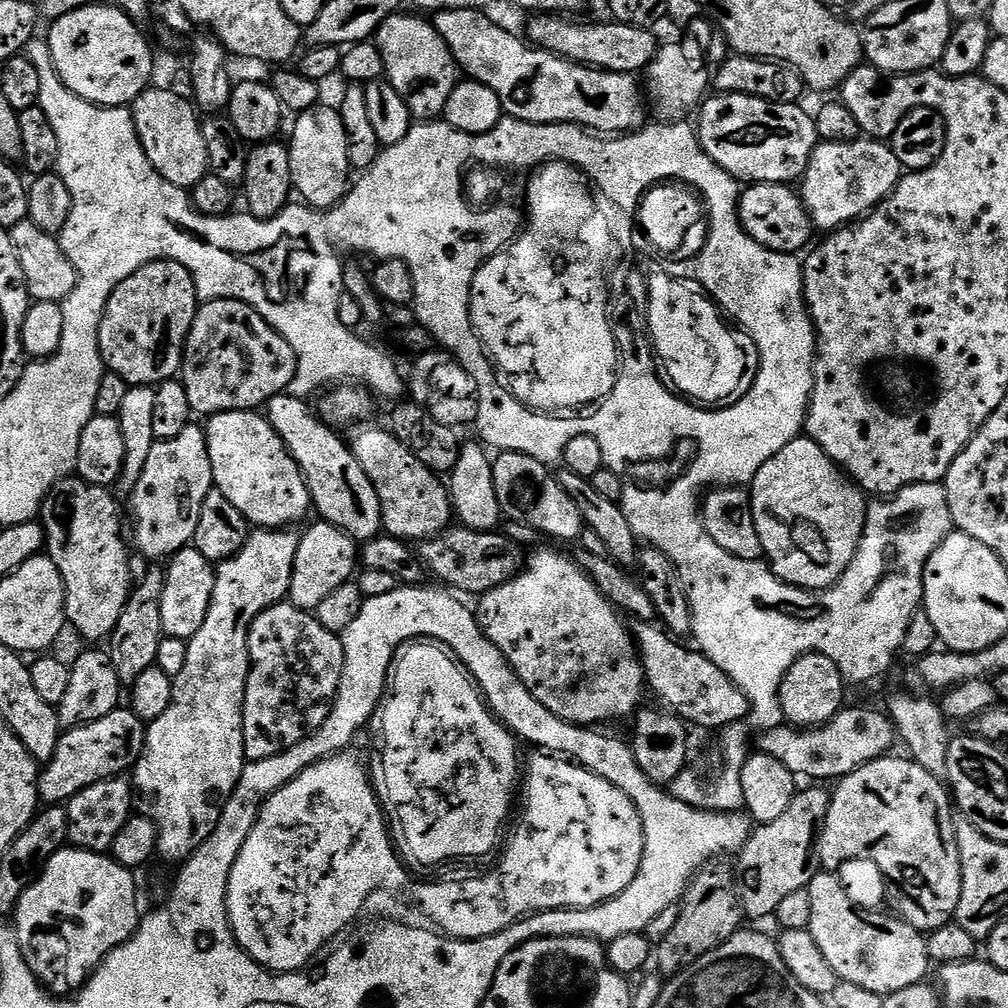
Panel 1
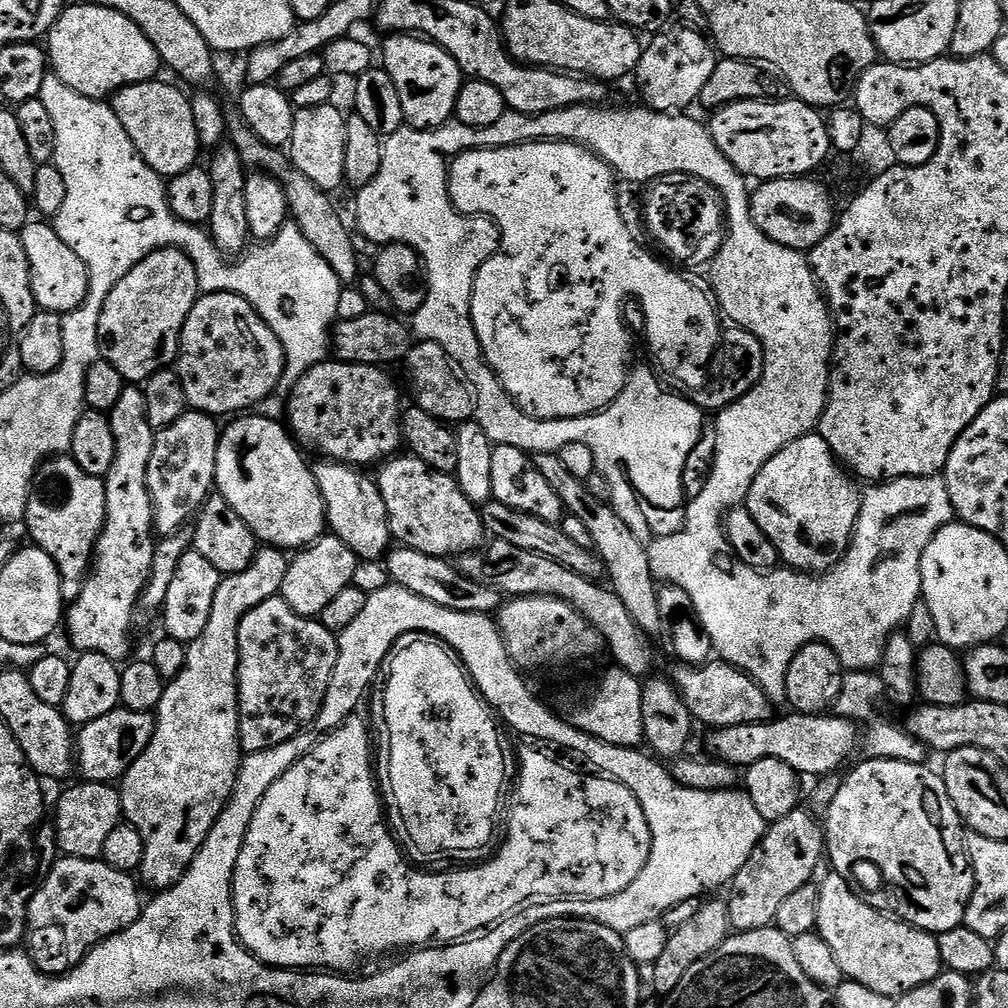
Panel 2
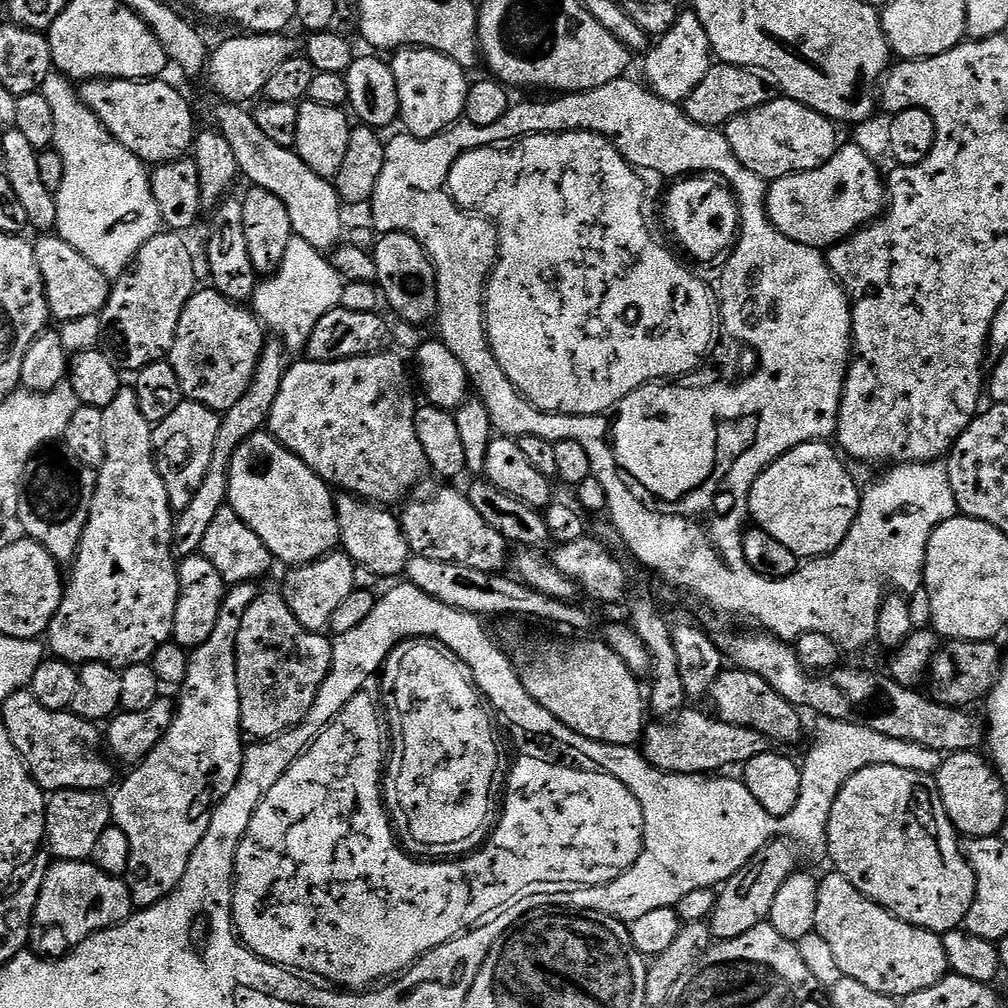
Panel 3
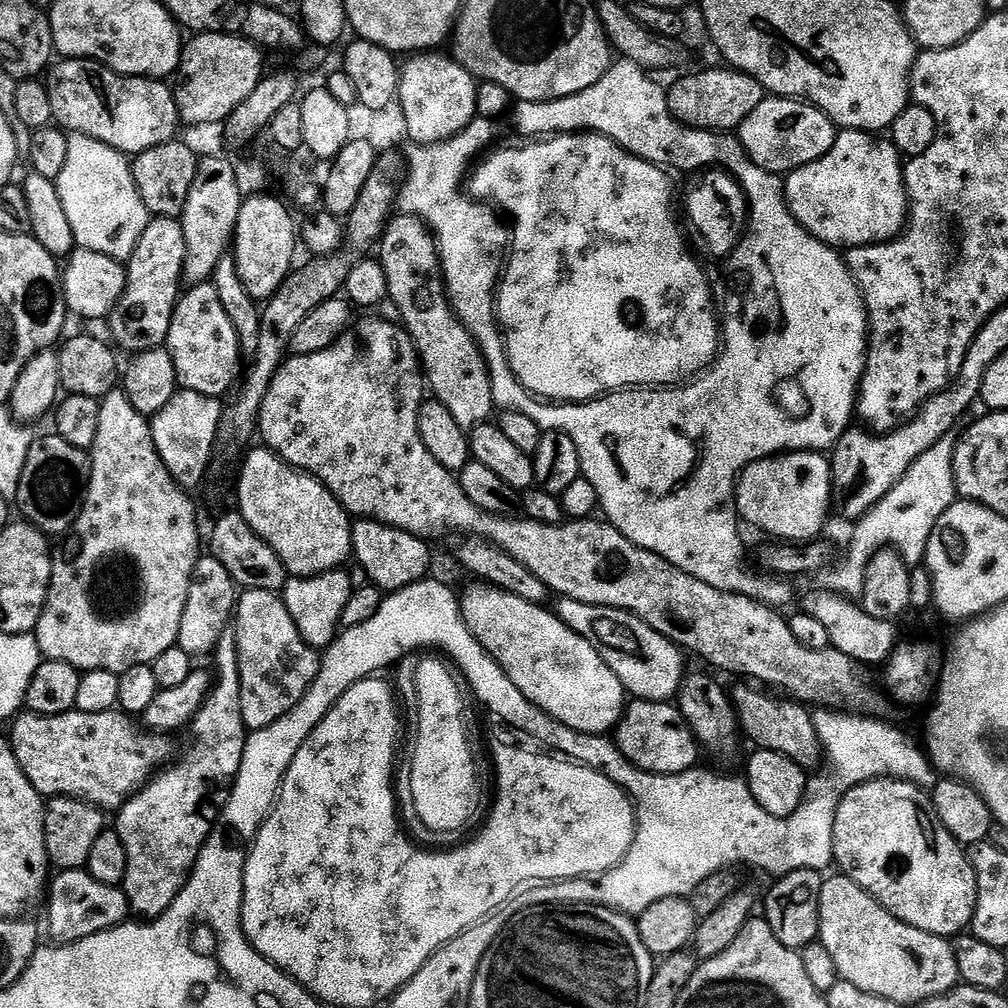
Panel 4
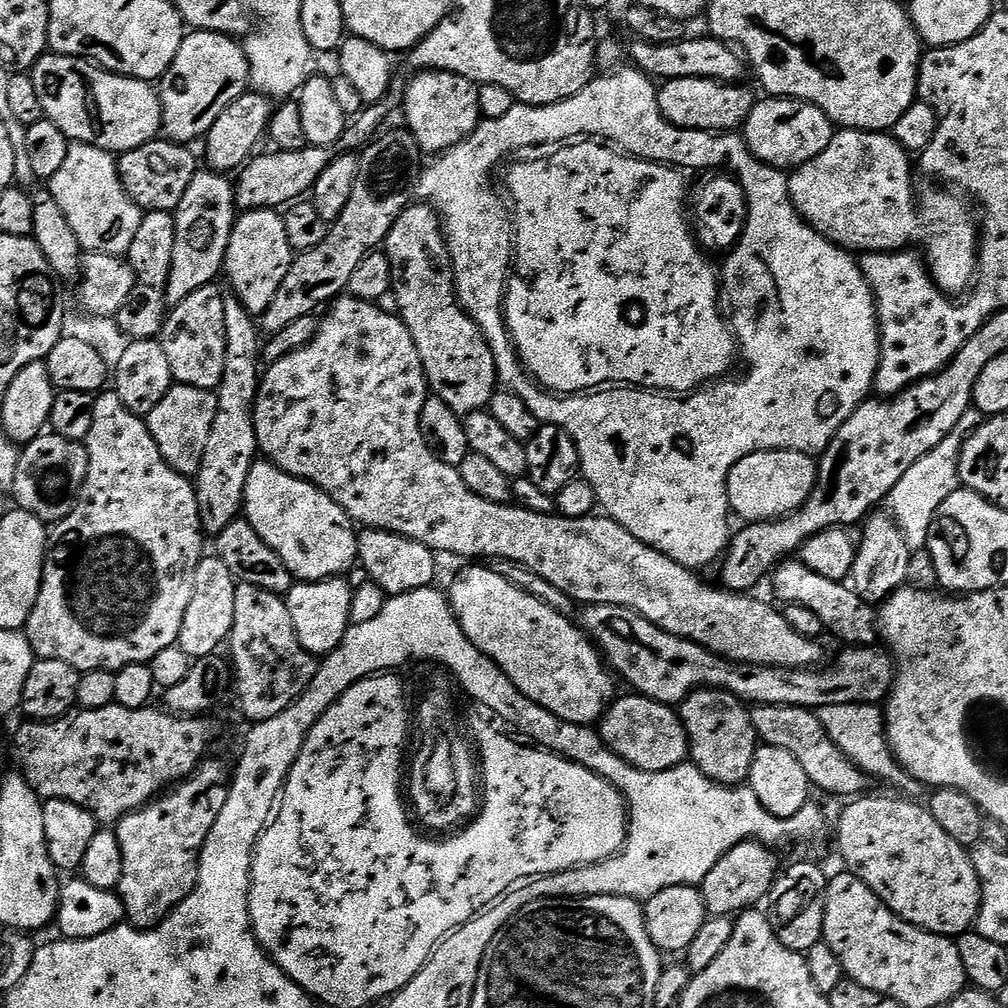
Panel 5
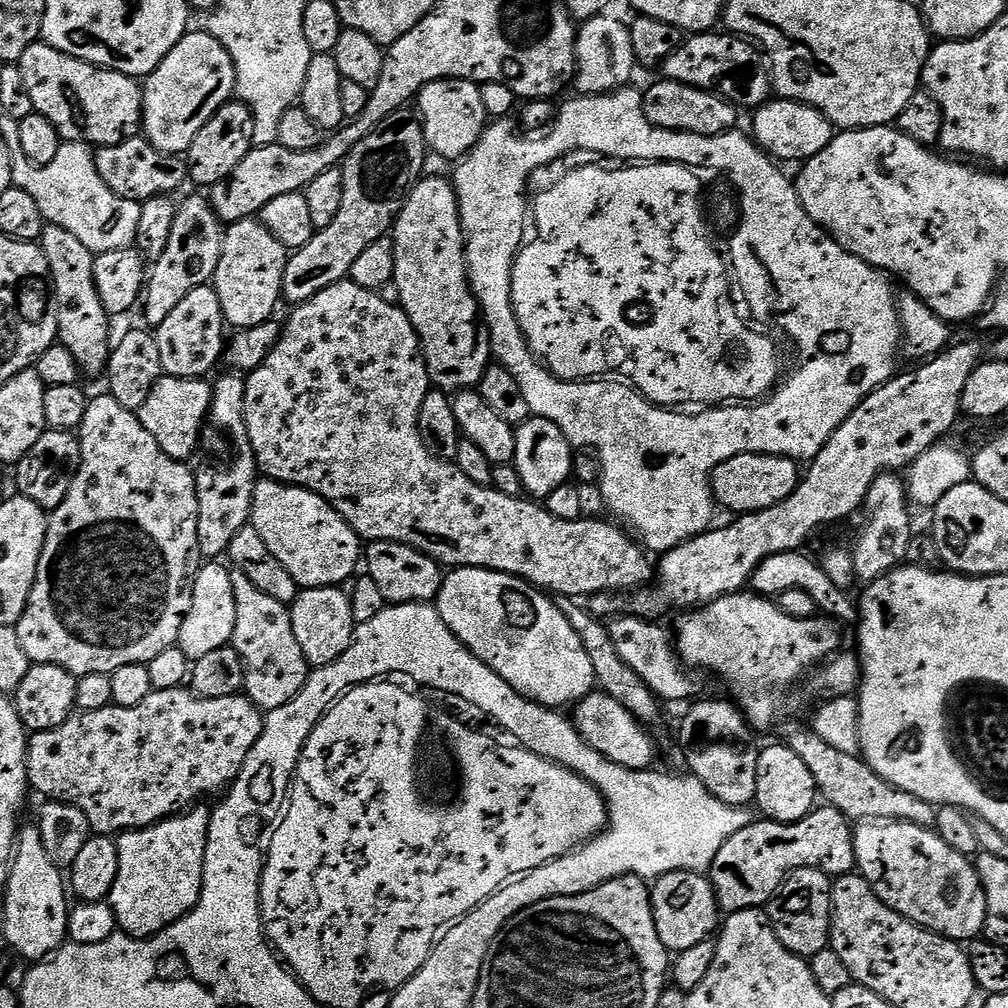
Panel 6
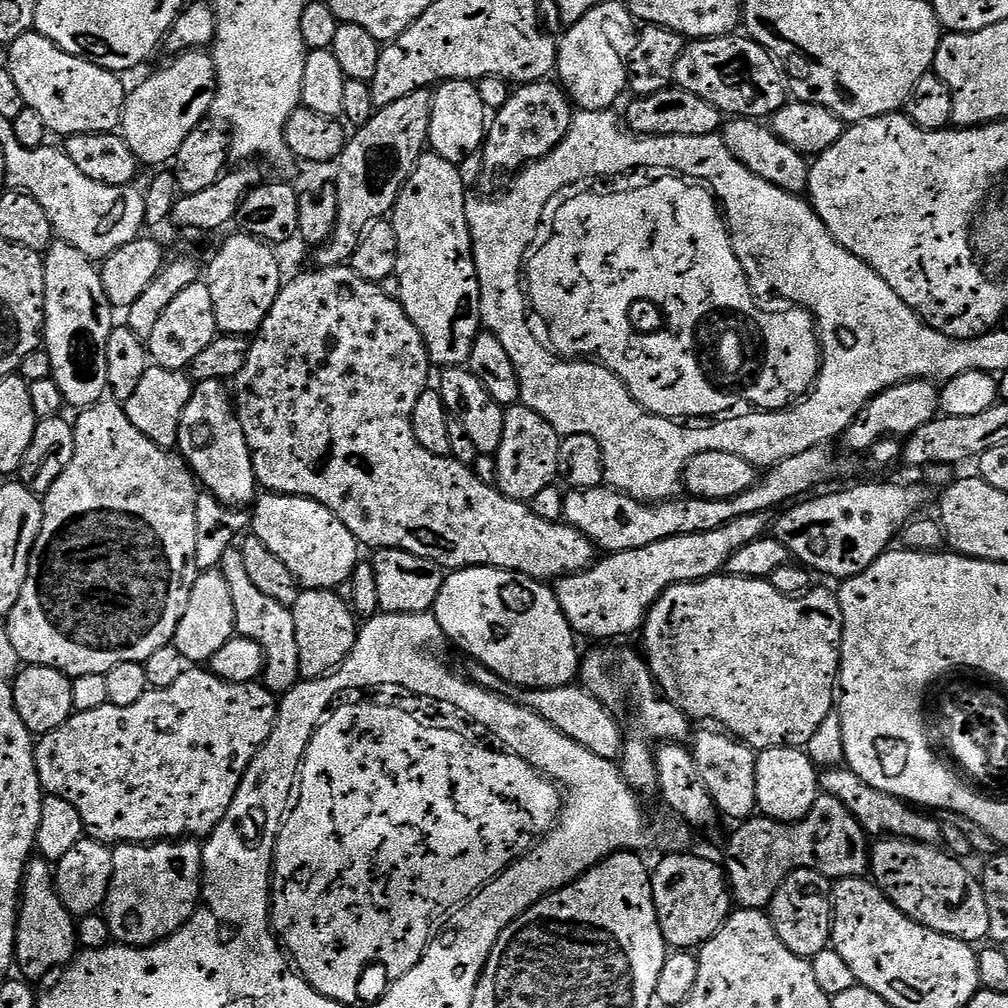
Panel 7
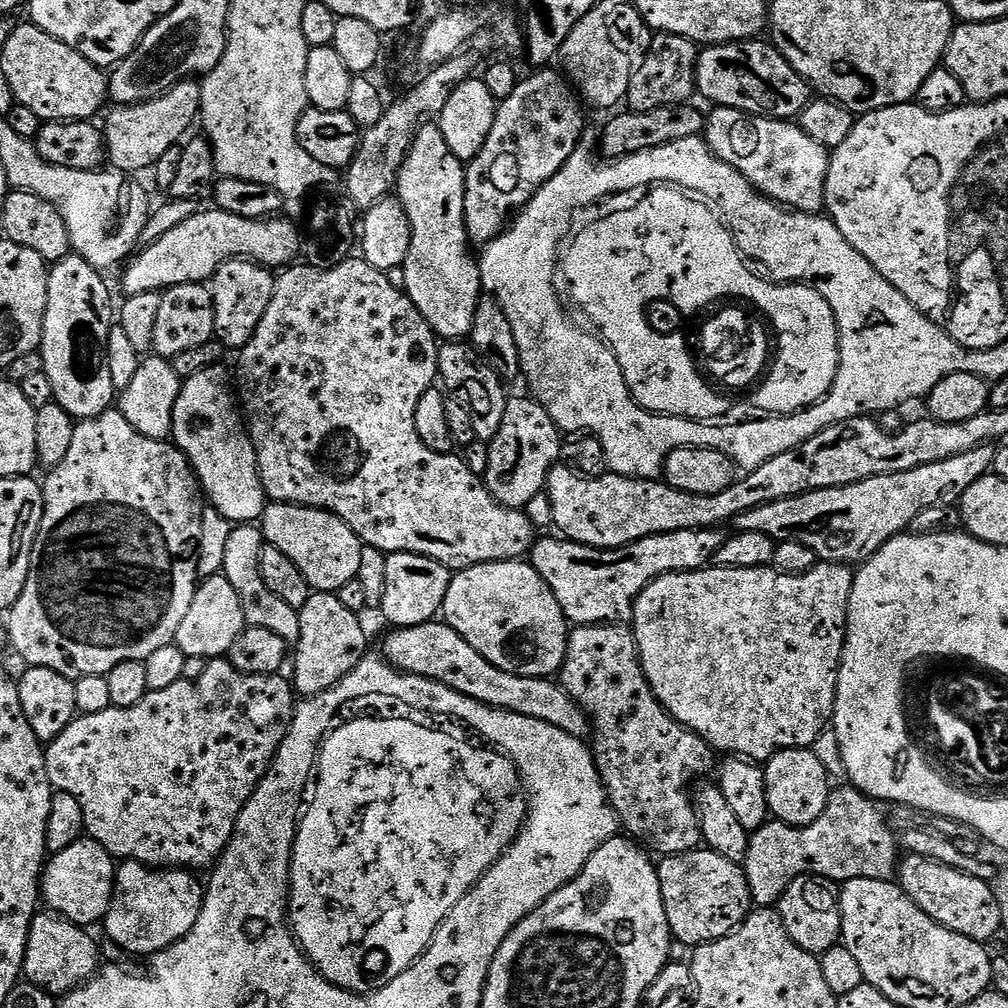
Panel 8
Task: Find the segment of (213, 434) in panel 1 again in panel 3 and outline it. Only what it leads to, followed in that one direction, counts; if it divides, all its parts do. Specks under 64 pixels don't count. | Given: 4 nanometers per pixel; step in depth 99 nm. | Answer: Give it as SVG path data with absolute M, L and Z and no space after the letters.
M267 430L255 432L238 450L232 459L230 466L230 490L228 491L228 504L266 542L266 546L272 551L273 557L280 560L284 566L309 564L318 558L327 556L329 552L337 551L340 544L340 527L336 517L336 502L333 489L306 462L302 462L290 450L283 448L272 433Z

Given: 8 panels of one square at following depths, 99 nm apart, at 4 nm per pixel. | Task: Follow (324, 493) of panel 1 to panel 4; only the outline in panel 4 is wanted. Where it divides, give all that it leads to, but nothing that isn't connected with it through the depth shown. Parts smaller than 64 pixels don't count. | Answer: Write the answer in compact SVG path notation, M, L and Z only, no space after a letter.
M357 519L350 528L352 534L352 556L355 563L360 564L369 581L380 589L381 593L391 594L402 590L411 584L425 579L429 575L428 567L432 564L432 552L427 548L425 541L418 536L411 536L409 532L403 532L397 528L391 528L388 524L380 524L377 520Z

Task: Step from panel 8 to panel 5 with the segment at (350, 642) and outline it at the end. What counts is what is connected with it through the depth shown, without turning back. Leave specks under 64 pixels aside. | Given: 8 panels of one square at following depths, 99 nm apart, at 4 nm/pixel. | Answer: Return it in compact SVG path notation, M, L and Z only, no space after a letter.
M344 578L293 583L286 597L290 622L294 622L294 634L298 634L298 642L302 642L304 649L312 656L323 658L330 655L348 633L351 597L352 588Z

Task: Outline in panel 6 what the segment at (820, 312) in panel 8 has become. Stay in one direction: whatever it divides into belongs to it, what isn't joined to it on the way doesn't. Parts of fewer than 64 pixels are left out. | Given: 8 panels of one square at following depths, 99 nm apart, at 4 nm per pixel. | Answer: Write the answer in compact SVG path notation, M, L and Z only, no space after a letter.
M644 162L639 166L617 168L620 168L617 172L607 172L596 164L576 168L573 172L566 173L553 188L546 189L534 200L536 241L533 244L525 243L521 247L516 264L512 268L512 305L532 353L560 380L594 380L607 377L609 374L619 374L647 400L665 408L688 406L684 404L728 406L733 402L756 402L767 397L781 379L780 352L768 336L752 334L746 340L742 340L738 335L742 324L735 306L732 305L730 272L726 267L725 257L723 260L716 253L716 248L708 237L708 228L704 225L704 212L700 209L700 180L696 177L699 175L682 164Z

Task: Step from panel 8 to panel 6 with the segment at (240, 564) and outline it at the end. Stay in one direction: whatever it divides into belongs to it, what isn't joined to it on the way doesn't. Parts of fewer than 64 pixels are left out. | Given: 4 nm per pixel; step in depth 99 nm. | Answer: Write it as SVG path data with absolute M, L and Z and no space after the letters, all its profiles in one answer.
M233 571L232 581L238 623L234 626L230 647L244 663L243 695L267 714L278 710L278 706L286 706L286 702L306 686L310 665L302 654L302 646L298 646L298 637L294 635L289 605L270 598L270 594L262 594L246 574Z

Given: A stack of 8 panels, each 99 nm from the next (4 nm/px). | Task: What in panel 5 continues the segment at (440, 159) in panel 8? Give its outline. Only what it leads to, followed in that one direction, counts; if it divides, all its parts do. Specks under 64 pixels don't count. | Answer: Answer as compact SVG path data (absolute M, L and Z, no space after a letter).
M427 202L409 203L408 207L405 208L404 212L394 222L394 226L390 230L388 237L384 240L382 248L390 262L390 270L392 271L392 291L398 296L398 306L400 307L398 315L400 319L404 321L404 325L410 330L410 338L414 338L414 346L418 346L418 354L422 358L424 376L428 380L428 387L431 395L442 398L442 402L446 402L446 406L450 406L450 410L454 410L461 418L469 416L471 412L479 412L487 409L490 398L498 391L494 354L490 354L490 346L486 342L486 338L482 334L480 327L476 325L475 320L471 320L469 316L464 313L463 306L456 298L456 281L452 279L452 260L448 257L448 242L444 235L442 217L439 211Z

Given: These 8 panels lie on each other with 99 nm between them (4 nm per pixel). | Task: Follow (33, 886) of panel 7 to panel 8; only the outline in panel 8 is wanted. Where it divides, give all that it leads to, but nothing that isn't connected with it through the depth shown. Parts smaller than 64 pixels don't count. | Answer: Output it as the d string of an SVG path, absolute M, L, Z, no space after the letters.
M37 911L32 919L24 955L23 979L38 986L52 996L63 998L92 979L102 964L97 941L87 936L85 929L68 920L62 920L55 912Z

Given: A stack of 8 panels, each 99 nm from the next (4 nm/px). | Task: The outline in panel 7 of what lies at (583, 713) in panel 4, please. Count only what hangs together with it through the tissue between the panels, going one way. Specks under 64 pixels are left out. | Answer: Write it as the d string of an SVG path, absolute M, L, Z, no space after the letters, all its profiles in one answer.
M462 568L452 570L444 577L444 585L436 599L434 615L438 626L444 631L445 637L449 641L453 640L462 651L468 656L476 659L475 663L482 668L489 668L495 676L500 676L505 685L517 688L558 688L573 683L580 674L580 661L582 659L581 649L576 649L577 633L573 632L566 614L561 610L560 603L555 591L545 581L535 580L529 576L523 576L517 572L508 572L504 568Z

